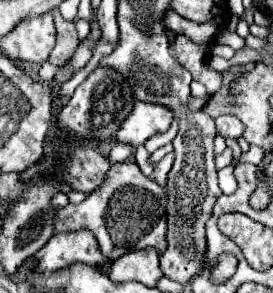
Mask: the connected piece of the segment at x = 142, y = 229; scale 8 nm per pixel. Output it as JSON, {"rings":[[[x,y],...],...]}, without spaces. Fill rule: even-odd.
{"rings":[[[134,161],[114,163],[102,185],[94,189],[82,203],[68,203],[54,213],[54,233],[72,233],[88,229],[108,259],[118,259],[130,251],[154,247],[158,253],[166,249],[166,191],[150,177],[142,175]]]}

